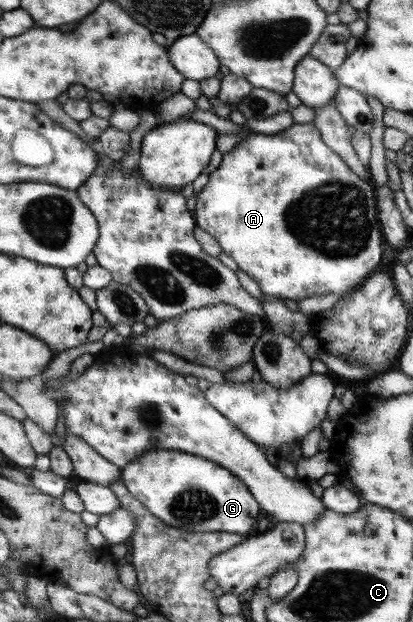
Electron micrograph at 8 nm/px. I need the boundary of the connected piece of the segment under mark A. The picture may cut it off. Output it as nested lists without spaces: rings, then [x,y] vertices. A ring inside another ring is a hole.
[[[312,122],[293,123],[278,134],[265,135],[251,133],[241,142],[234,145],[231,152],[222,154],[222,160],[218,168],[209,175],[209,180],[203,189],[197,193],[196,214],[197,226],[208,232],[219,244],[225,254],[228,254],[237,263],[238,269],[246,272],[252,280],[259,284],[260,290],[265,295],[276,300],[296,300],[326,293],[346,292],[358,289],[365,284],[367,276],[374,272],[381,260],[381,226],[377,222],[375,210],[375,186],[361,186],[363,179],[354,172],[351,167],[323,140],[320,129]]]

